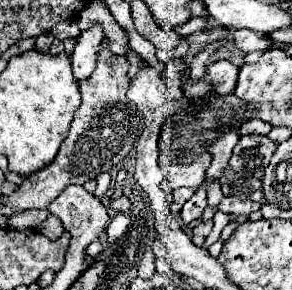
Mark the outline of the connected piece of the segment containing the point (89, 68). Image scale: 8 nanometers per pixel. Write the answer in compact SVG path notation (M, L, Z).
M95 25L89 31L81 33L81 39L75 45L73 55L71 55L73 75L75 75L77 81L87 79L87 75L93 73L93 67L97 63L97 51L99 51L101 39L103 39L103 31L101 31L99 25Z

